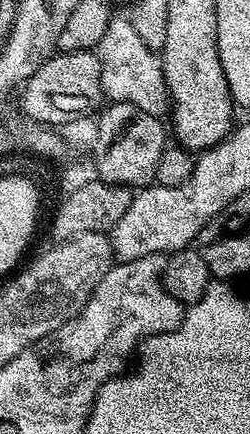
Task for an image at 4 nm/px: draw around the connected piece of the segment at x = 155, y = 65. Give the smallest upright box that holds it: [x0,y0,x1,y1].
[95,16,171,118]

